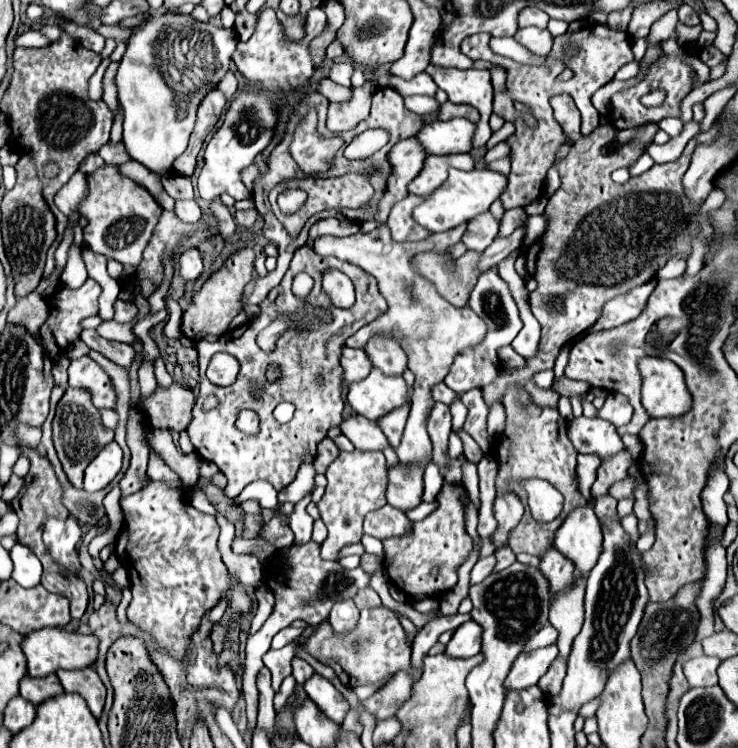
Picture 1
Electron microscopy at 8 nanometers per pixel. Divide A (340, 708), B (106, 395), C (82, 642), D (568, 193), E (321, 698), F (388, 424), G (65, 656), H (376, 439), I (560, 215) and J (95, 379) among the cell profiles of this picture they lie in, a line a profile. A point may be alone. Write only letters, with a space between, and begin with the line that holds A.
A E
B J
C G
D I
F
H

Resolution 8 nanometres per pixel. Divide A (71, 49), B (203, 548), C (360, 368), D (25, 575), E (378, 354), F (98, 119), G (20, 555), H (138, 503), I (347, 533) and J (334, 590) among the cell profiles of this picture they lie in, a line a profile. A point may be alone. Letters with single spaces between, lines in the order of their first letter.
A F
B H
C
D G
E
I
J

